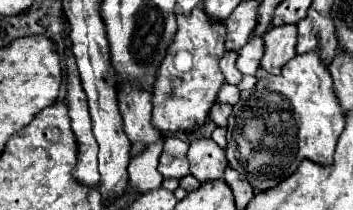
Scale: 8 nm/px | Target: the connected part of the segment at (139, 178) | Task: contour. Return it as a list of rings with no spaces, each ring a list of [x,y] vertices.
[[[164,138],[160,142],[156,142],[156,144],[148,146],[146,152],[142,152],[138,158],[134,156],[130,160],[128,174],[130,174],[130,182],[134,184],[134,188],[138,188],[138,192],[158,188],[160,182],[164,180],[162,174],[158,174],[158,170],[156,170],[158,154],[162,152],[162,144],[164,144]]]

